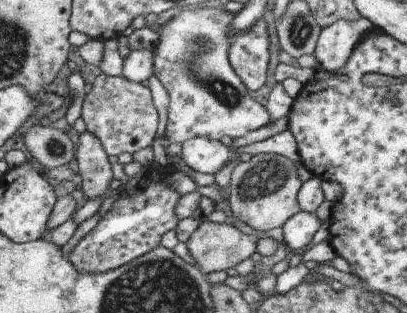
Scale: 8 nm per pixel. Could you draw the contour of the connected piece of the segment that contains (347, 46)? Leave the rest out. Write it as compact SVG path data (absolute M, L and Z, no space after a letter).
M362 17L353 22L337 20L323 27L319 31L312 53L319 65L317 69L328 72L341 70L358 43L360 33L368 33L372 29L372 23Z

